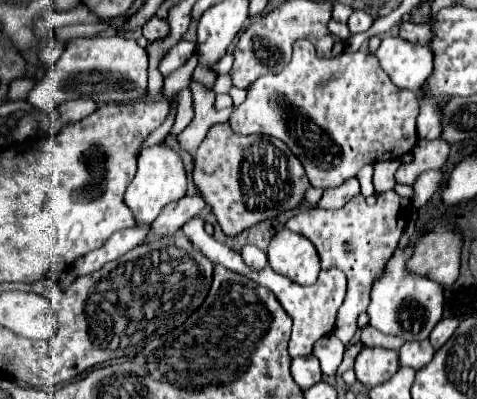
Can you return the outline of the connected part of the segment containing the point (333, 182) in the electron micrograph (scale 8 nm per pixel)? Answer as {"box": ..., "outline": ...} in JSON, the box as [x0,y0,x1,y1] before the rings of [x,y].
{"box":[230,40,418,190],"outline":[[[300,40],[294,46],[292,60],[282,72],[258,78],[248,88],[248,96],[240,106],[236,106],[234,114],[230,116],[230,124],[236,134],[266,134],[280,138],[296,154],[296,158],[300,158],[310,184],[326,190],[356,176],[366,164],[396,160],[404,154],[410,154],[418,142],[418,110],[418,94],[394,86],[374,54],[352,52],[340,54],[336,58],[318,58],[314,54],[314,46]]]}

